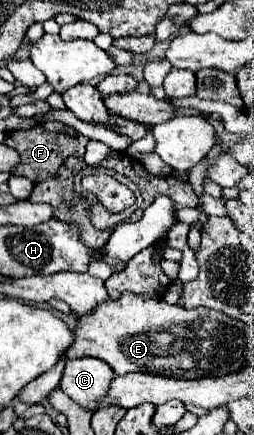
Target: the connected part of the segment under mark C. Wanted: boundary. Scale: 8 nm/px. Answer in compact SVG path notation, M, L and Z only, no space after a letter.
M94 358L66 360L60 388L80 406L96 412L96 400L106 392L114 370Z

